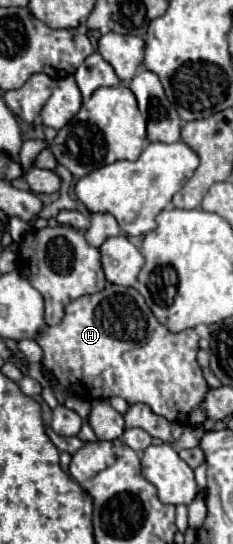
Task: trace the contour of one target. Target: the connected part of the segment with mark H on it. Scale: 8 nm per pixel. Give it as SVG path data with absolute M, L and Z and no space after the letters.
M107 285L95 295L85 295L71 301L65 307L65 317L53 327L43 327L37 337L37 345L43 349L43 367L45 371L61 385L65 391L75 391L87 401L105 401L109 397L121 397L129 405L143 403L155 415L165 417L171 423L201 427L207 417L201 409L201 401L209 391L209 385L203 377L203 371L197 363L199 335L193 329L171 333L167 331L151 313L141 293L133 287Z

